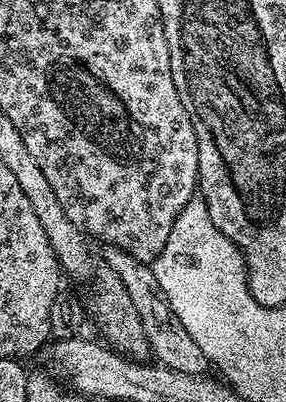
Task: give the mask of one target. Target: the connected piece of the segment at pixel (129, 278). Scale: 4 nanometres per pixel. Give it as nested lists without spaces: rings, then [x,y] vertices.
[[[103,246],[101,250],[105,266],[120,277],[124,289],[128,289],[128,297],[132,297],[132,306],[140,317],[140,325],[144,325],[144,337],[148,337],[151,356],[176,373],[207,374],[204,349],[200,349],[200,345],[192,341],[192,336],[188,334],[188,329],[184,329],[180,317],[172,313],[172,305],[168,305],[168,297],[164,297],[164,289],[160,289],[160,281],[156,281],[153,266],[132,257],[130,253],[124,253],[119,247]]]

